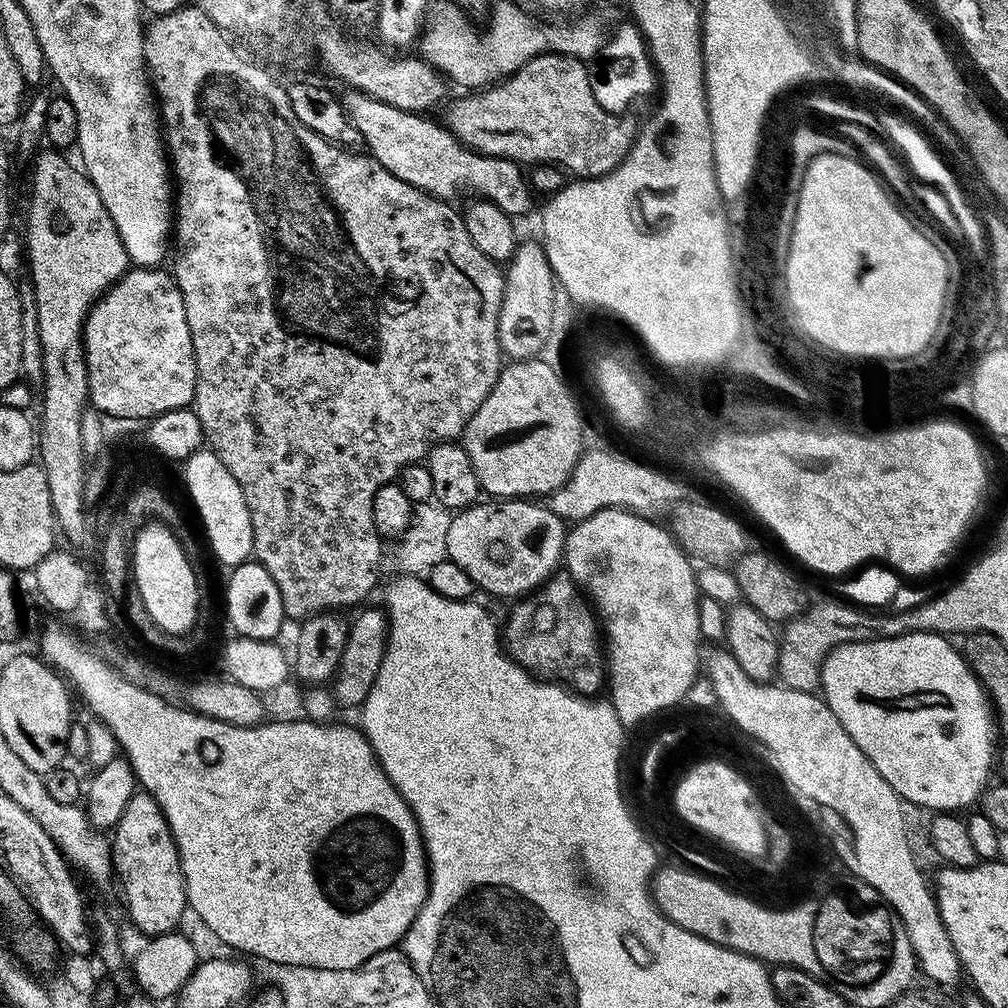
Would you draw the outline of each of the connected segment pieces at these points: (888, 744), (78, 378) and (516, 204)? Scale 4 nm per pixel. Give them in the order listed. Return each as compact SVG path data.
M907 632L905 636L895 636L885 640L867 640L857 644L839 644L829 652L820 665L819 691L830 710L842 724L846 733L854 740L862 754L874 764L882 778L893 787L901 801L917 804L920 808L936 808L940 812L952 812L964 808L967 804L975 805L979 801L980 793L989 787L988 771L994 768L994 757L998 752L998 724L994 719L994 709L989 701L980 679L973 674L970 666L963 658L961 649L952 645L953 641L938 632Z
M37 151L32 165L32 185L28 188L28 221L24 224L23 247L26 249L26 272L37 294L38 337L41 338L42 366L44 367L44 417L38 420L38 460L50 486L52 512L59 531L74 544L86 534L86 505L83 494L86 461L82 450L80 419L89 407L88 363L84 353L84 323L92 305L124 277L130 261L126 246L114 226L114 218L106 210L98 190L79 167L63 160L56 152Z
M348 90L345 93L342 103L348 121L358 130L363 147L394 178L402 178L402 182L449 202L463 192L473 192L473 197L497 204L513 218L531 210L534 192L515 160L475 152L441 123L427 120L427 115L395 108L364 92Z

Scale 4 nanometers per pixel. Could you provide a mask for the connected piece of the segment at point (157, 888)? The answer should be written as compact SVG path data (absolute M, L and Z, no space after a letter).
M137 790L130 802L126 802L126 810L122 810L122 818L115 826L114 835L110 840L112 867L118 884L120 880L124 908L128 911L133 926L138 931L145 932L145 937L148 938L173 931L188 907L188 895L184 889L180 855L170 826L156 799L148 792Z

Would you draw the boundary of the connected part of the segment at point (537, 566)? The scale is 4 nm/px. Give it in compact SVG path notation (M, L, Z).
M496 498L488 502L492 504L484 503L477 502L453 515L446 530L447 559L466 570L479 591L481 588L492 596L523 598L535 592L561 567L566 539L565 521L555 516L543 503L528 498Z

